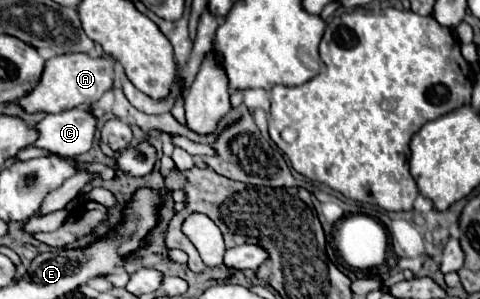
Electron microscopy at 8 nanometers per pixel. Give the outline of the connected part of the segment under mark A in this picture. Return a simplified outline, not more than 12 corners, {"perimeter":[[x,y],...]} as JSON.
{"perimeter":[[53,56],[19,98],[29,114],[93,106],[113,86],[115,60]]}

